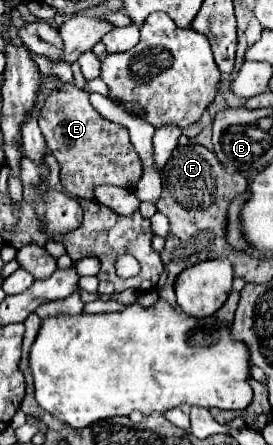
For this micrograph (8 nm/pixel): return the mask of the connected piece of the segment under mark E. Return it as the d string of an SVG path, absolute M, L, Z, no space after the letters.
M63 84L53 90L39 112L39 128L49 152L61 164L61 182L71 196L93 198L93 188L113 184L133 190L141 178L141 160L129 142L127 128L103 120L89 104L89 94L77 86Z

